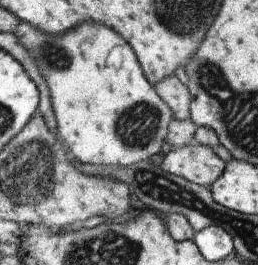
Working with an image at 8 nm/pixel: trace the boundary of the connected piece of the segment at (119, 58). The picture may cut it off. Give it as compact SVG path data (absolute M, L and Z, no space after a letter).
M21 22L17 36L35 56L40 64L49 86L59 122L58 134L68 145L72 156L81 164L97 164L97 166L131 166L151 159L164 148L167 128L174 119L173 112L154 89L154 85L145 78L137 55L131 46L111 28L103 24L85 22L85 26L77 30L69 30L65 34L45 34L41 28L33 28L33 22Z

